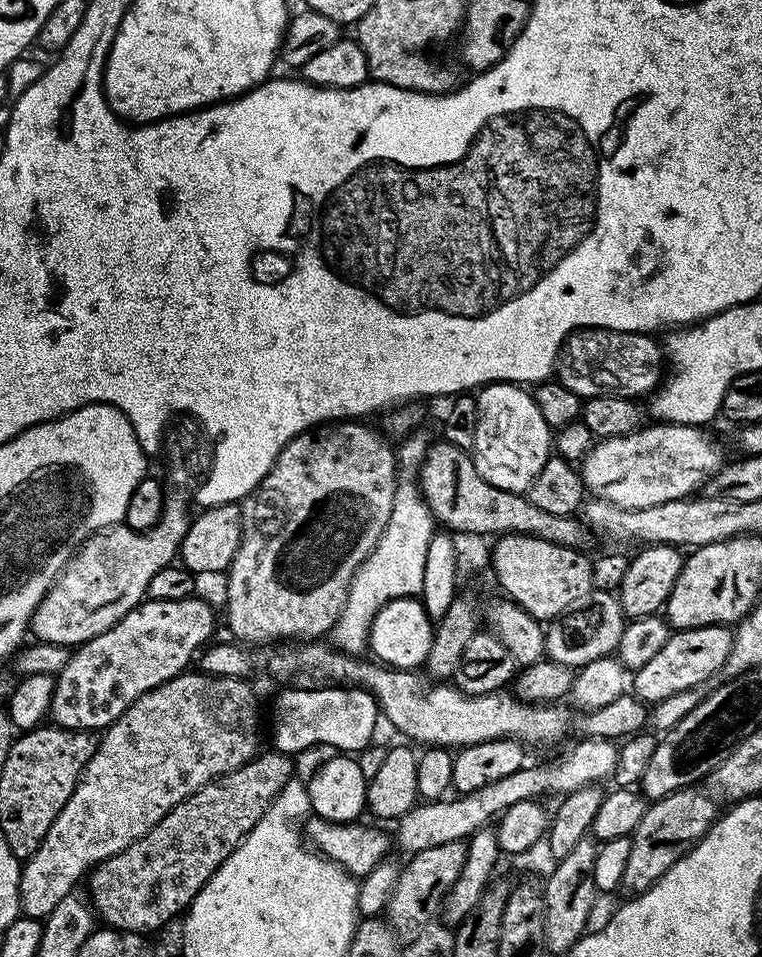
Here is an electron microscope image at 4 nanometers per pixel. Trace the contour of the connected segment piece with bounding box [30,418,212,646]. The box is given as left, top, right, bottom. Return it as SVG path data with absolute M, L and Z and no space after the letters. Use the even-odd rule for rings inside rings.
M180 418L180 420L175 424L175 422L169 423L164 430L164 438L162 441L162 457L168 463L168 480L166 479L166 484L171 491L167 493L164 497L164 509L162 510L162 518L157 524L154 525L150 530L145 532L136 532L132 528L127 526L113 526L102 532L94 532L90 539L84 541L79 548L76 549L75 556L69 560L68 564L65 566L64 571L61 572L60 577L52 583L52 588L47 594L42 598L42 602L34 610L32 615L32 622L30 625L30 632L39 643L42 644L63 644L65 646L79 646L90 642L90 638L94 638L98 634L106 634L106 630L110 630L115 626L115 624L122 619L122 617L127 614L130 610L134 610L148 595L148 587L150 586L150 578L154 578L154 574L158 574L158 570L169 567L177 559L178 553L180 551L180 543L182 538L186 538L186 530L190 523L190 511L188 512L188 500L190 504L190 492L187 492L184 487L187 484L195 485L197 482L203 481L207 477L211 466L212 466L212 448L210 447L209 441L206 439L205 433L202 431L201 425L197 423L195 419L192 418Z

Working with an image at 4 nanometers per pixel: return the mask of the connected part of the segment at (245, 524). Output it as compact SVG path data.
M328 422L315 430L295 436L282 454L278 454L276 464L262 478L262 482L253 490L251 496L243 501L244 517L242 518L242 538L238 546L238 554L234 554L234 562L228 567L228 628L237 641L248 646L256 644L275 645L277 642L316 642L327 637L335 624L340 621L340 611L350 590L350 582L356 571L366 562L374 546L378 546L378 538L382 538L382 530L390 522L390 510L394 510L396 485L398 483L398 456L390 445L384 444L385 437L367 428L364 422Z

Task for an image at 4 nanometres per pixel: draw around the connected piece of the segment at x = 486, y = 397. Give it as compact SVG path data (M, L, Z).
M500 381L483 385L476 396L478 423L475 427L475 440L470 449L475 469L482 478L498 489L525 493L530 482L538 476L538 471L552 454L552 429L542 417L542 412L534 402L531 393L521 385Z

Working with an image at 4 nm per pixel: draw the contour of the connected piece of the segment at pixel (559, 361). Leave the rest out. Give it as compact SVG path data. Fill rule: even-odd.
M577 328L568 333L556 353L555 379L566 390L578 394L581 398L594 396L621 396L629 398L647 397L656 391L662 380L662 344L652 334L643 332L619 332L609 328Z

